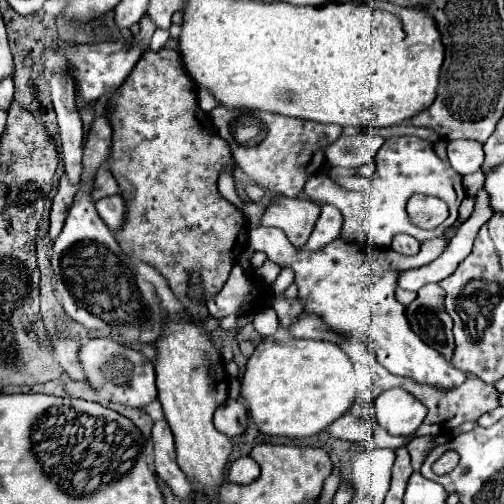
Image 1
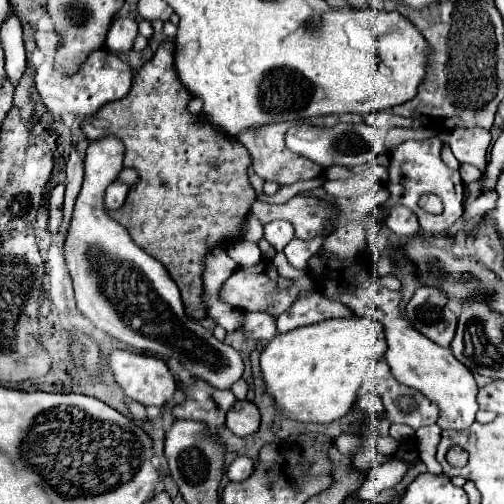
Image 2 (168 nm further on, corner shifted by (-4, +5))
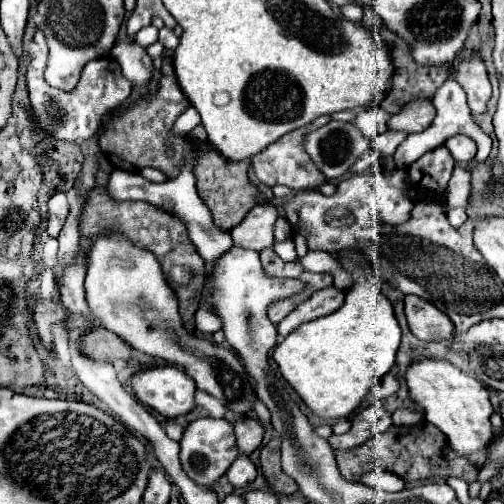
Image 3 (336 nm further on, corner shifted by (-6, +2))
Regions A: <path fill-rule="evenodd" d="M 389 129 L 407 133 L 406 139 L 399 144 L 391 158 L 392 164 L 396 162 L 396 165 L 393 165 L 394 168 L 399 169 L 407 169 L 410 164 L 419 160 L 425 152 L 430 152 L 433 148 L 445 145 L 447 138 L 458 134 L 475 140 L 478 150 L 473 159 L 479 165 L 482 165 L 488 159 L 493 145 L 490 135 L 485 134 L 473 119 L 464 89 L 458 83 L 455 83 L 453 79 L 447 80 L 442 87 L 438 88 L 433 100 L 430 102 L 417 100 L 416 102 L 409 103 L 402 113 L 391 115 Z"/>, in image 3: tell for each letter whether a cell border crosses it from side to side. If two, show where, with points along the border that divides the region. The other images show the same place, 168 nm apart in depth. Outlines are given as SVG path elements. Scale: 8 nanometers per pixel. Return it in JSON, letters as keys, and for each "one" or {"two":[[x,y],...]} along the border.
{"A":{"two":[[430,101],[434,108],[434,117],[429,126],[421,131],[407,134]]}}

